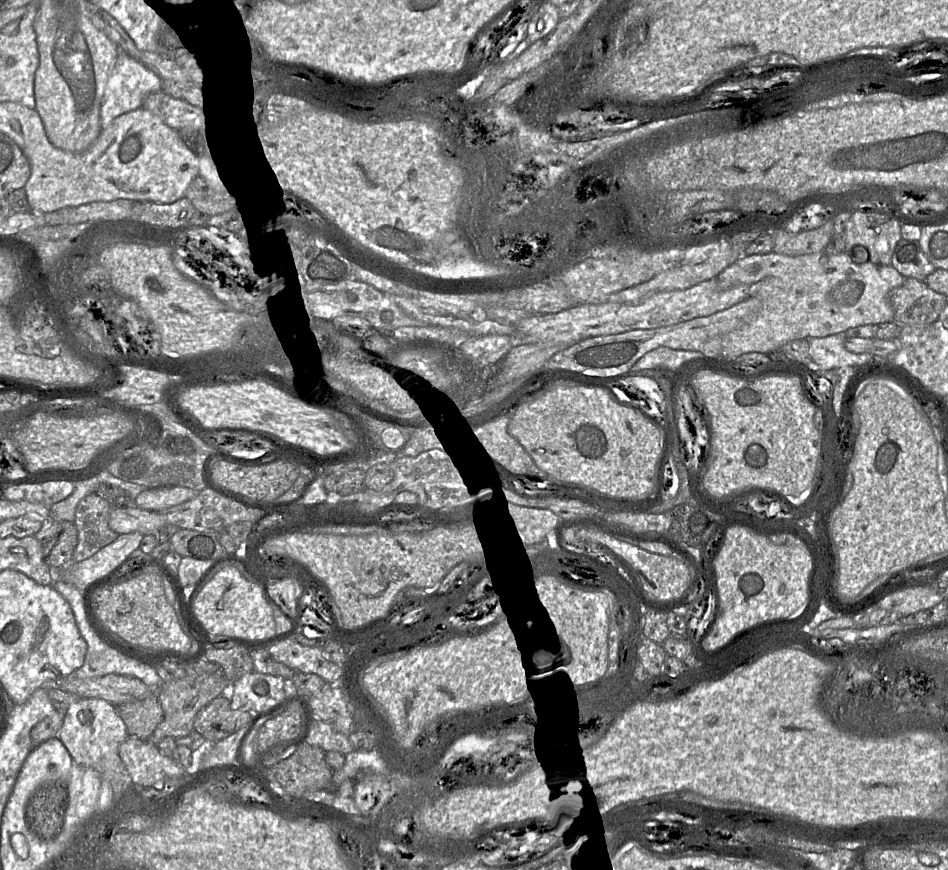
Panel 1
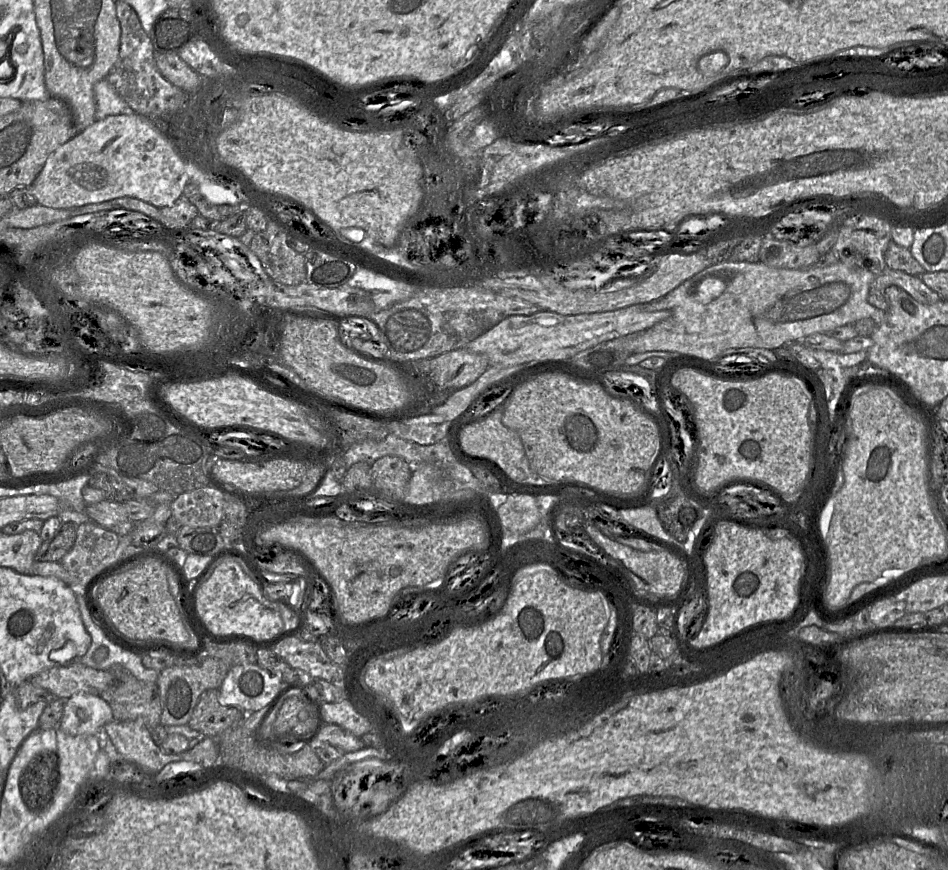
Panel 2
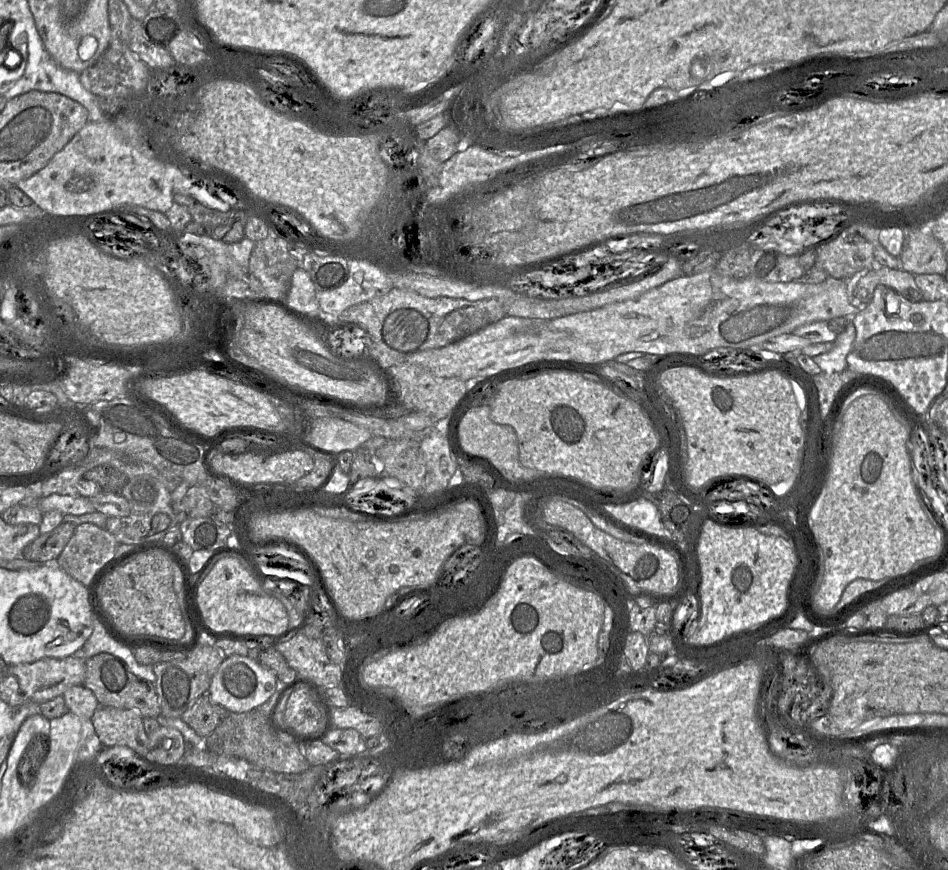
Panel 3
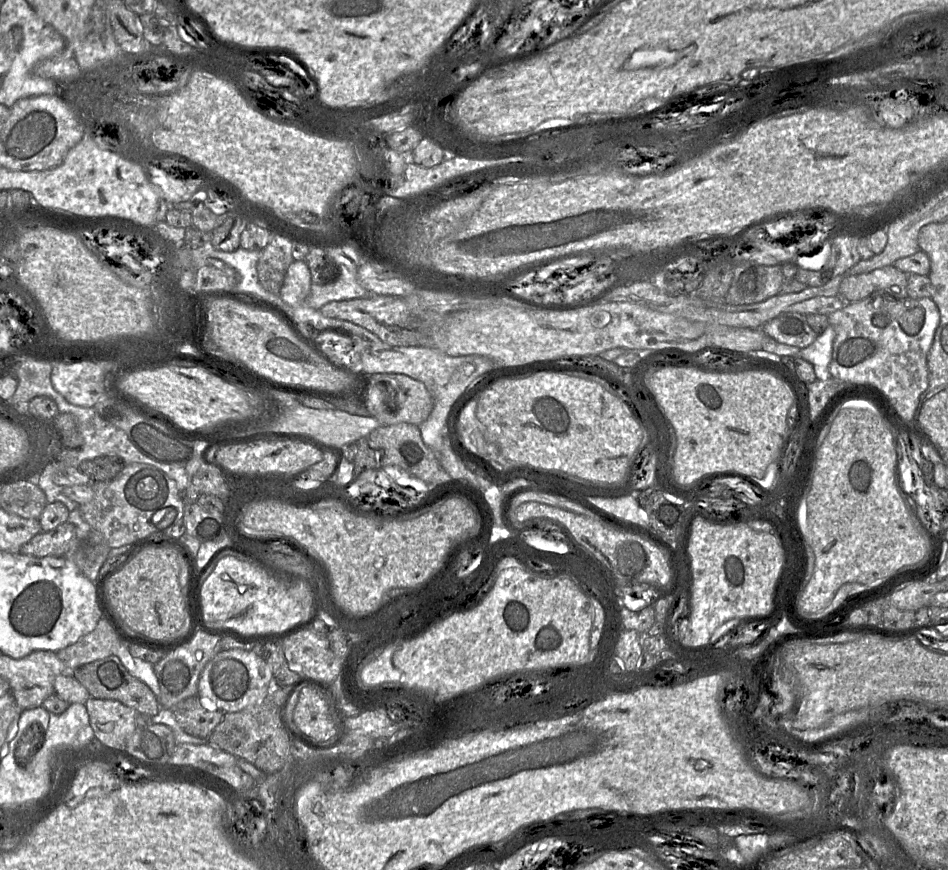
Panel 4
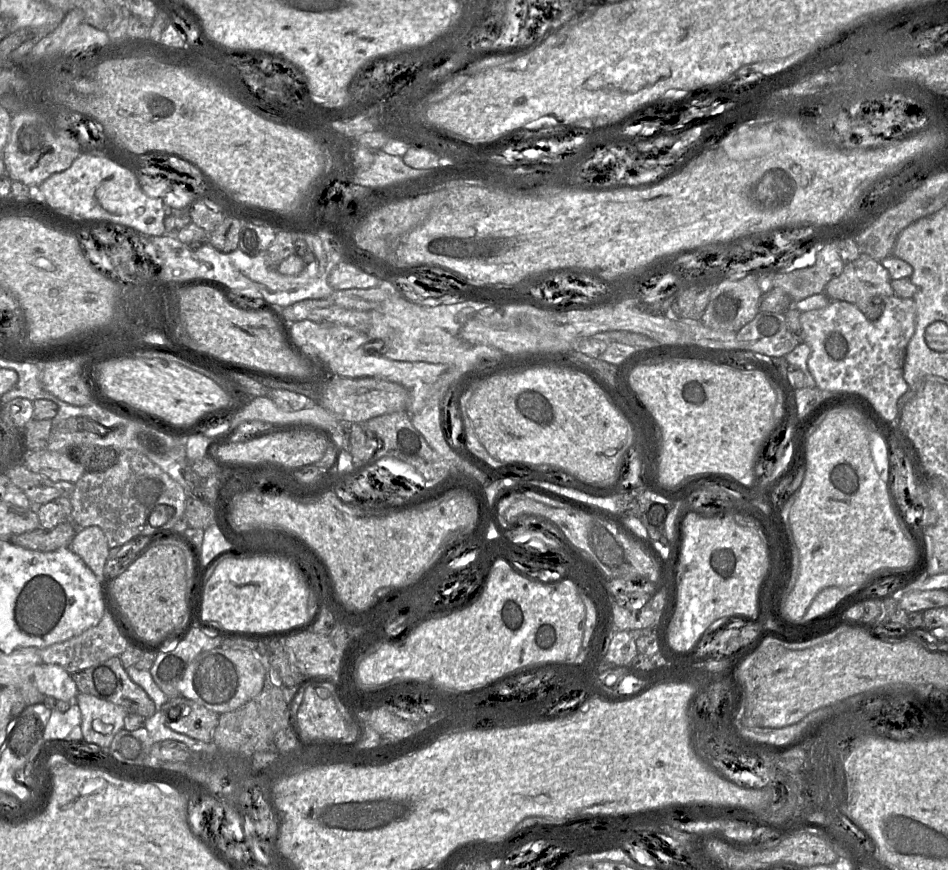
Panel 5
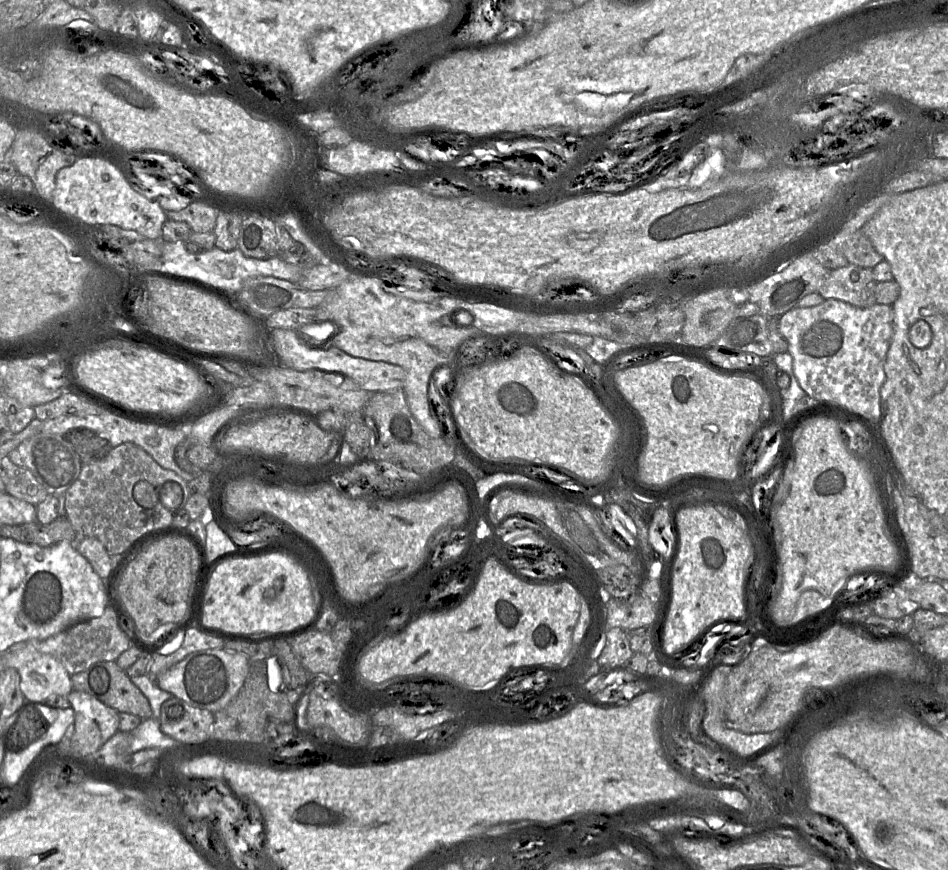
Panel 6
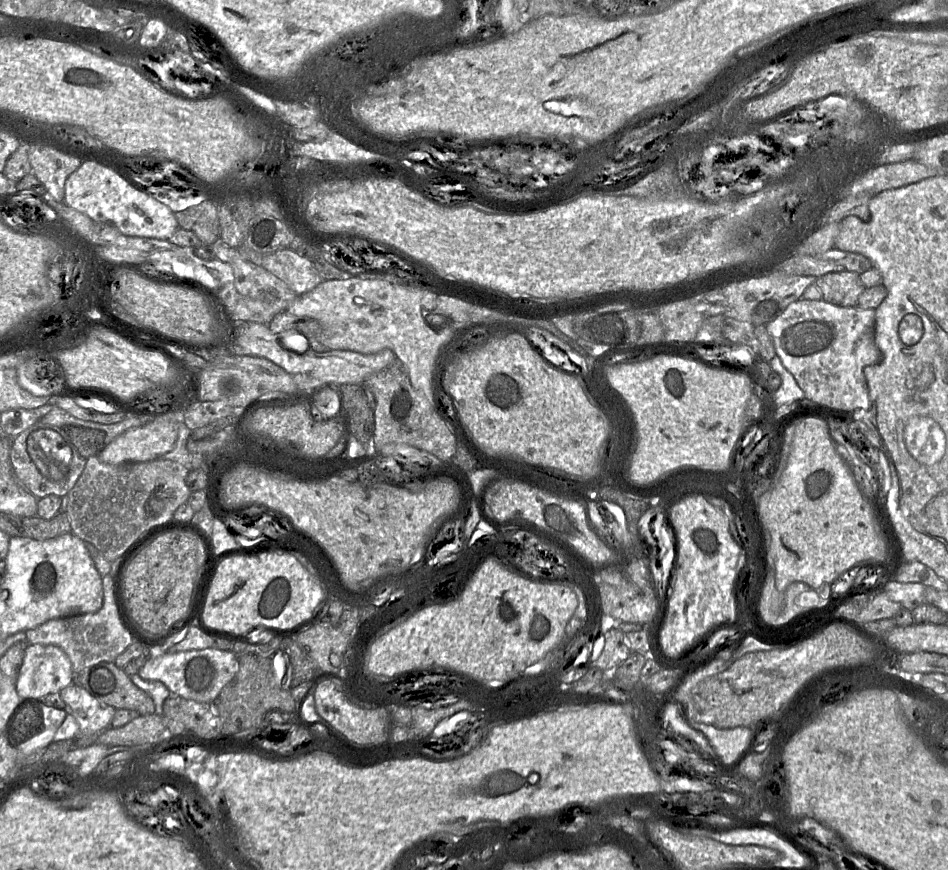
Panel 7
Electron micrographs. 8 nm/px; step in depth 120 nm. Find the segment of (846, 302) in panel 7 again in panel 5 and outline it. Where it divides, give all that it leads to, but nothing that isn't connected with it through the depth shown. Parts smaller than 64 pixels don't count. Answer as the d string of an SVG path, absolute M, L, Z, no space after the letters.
M862 253L858 259L845 264L842 273L833 278L825 287L824 294L830 300L840 300L852 303L869 320L877 320L883 313L885 300L894 296L891 287L891 276L880 261Z

